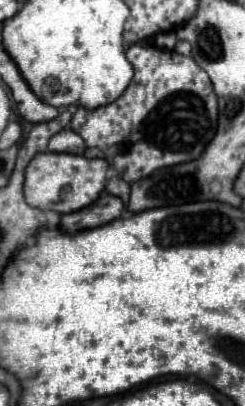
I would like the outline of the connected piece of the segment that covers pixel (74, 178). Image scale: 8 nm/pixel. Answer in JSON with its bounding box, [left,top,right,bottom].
[24,151,110,215]

